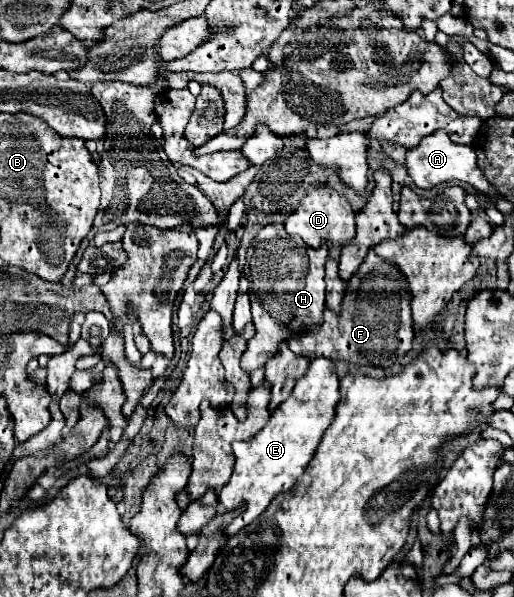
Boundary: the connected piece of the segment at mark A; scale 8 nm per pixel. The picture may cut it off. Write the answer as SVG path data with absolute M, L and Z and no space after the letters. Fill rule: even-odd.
M433 132L431 136L423 138L417 148L407 152L405 166L407 166L409 176L413 178L413 184L421 190L431 190L433 186L447 182L447 180L461 180L461 182L471 184L475 190L479 190L487 196L495 196L495 186L483 176L483 172L477 166L473 146L453 144L445 132Z

